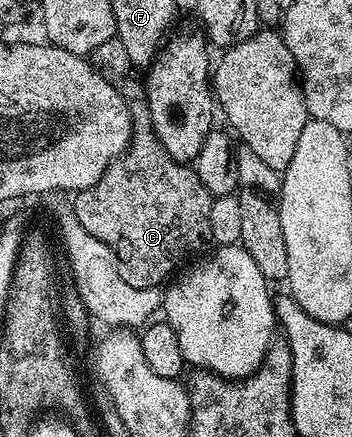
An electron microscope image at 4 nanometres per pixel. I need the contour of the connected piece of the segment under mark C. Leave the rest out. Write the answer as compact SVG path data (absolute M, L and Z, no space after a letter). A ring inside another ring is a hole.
M117 38L101 42L89 59L101 78L108 80L129 102L131 143L93 186L74 193L73 215L93 238L113 250L121 278L125 278L129 286L159 288L172 279L174 268L182 269L204 251L203 243L208 243L211 234L209 206L213 197L190 163L182 164L169 158L165 146L161 146L153 130L144 85L135 84L131 77L133 66L125 46L121 46Z

